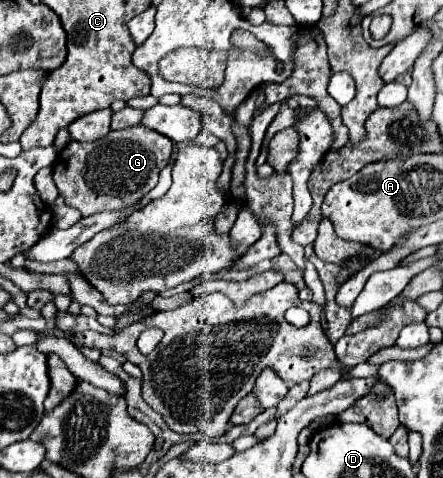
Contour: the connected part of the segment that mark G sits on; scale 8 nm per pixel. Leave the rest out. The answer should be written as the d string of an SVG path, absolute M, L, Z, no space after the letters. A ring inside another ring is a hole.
M140 125L110 131L106 137L90 143L70 141L52 165L54 183L66 203L76 207L82 217L102 211L118 211L134 205L158 183L160 171L172 155L172 145L174 143L168 141L168 137L160 137L160 133L152 133Z

